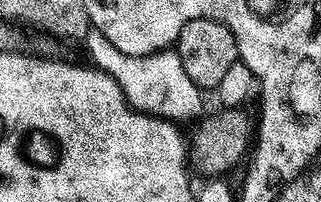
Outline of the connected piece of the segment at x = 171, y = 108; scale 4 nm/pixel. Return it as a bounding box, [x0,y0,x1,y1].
[85,30,204,122]

